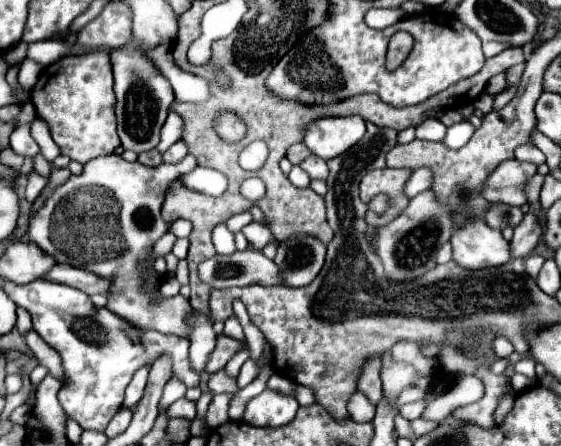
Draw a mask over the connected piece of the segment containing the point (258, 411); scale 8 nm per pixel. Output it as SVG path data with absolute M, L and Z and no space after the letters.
M266 389L248 403L244 421L256 427L280 427L294 419L298 407L294 395Z

